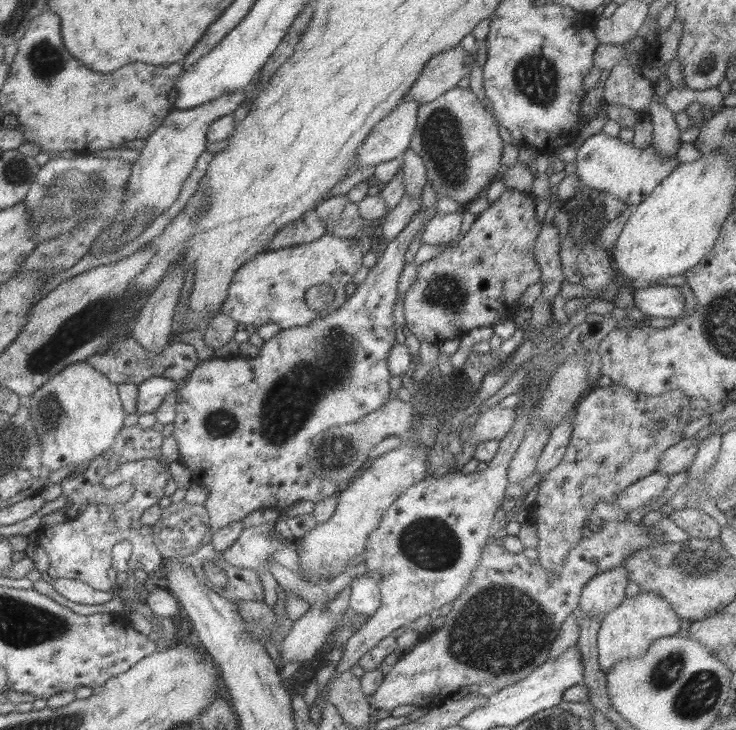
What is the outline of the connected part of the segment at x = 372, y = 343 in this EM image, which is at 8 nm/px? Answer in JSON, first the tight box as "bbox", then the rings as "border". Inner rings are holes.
{"bbox":[172,207,425,531],"border":[[[419,207],[408,220],[401,232],[393,240],[387,243],[383,254],[376,260],[374,266],[369,269],[367,277],[361,284],[356,286],[355,292],[349,296],[349,299],[339,309],[325,315],[323,319],[313,320],[305,326],[293,327],[287,330],[279,330],[273,338],[265,340],[259,348],[259,354],[253,358],[237,357],[229,358],[229,360],[221,360],[220,356],[198,362],[195,368],[187,376],[187,380],[183,380],[176,389],[175,418],[172,421],[172,435],[178,446],[178,462],[186,466],[191,471],[191,480],[193,483],[204,486],[208,490],[207,498],[201,506],[201,510],[208,514],[209,531],[222,529],[223,526],[230,525],[232,522],[240,521],[250,512],[261,508],[272,508],[283,510],[291,506],[298,500],[310,500],[316,503],[318,500],[329,496],[333,492],[338,492],[338,484],[333,481],[317,478],[310,472],[306,456],[311,439],[316,434],[323,434],[325,430],[333,426],[341,426],[345,424],[355,423],[357,419],[370,414],[373,410],[377,410],[379,406],[389,398],[389,378],[392,374],[387,368],[387,356],[391,346],[396,343],[395,325],[391,320],[393,304],[396,301],[397,280],[403,270],[405,251],[407,246],[411,244],[411,240],[415,238],[415,234],[419,232],[425,218],[425,208]]]}

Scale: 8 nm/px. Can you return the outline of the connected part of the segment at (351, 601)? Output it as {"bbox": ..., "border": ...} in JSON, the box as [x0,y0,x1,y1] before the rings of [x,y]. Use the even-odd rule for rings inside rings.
{"bbox":[348,574,381,615],"border":[[[366,574],[357,575],[349,585],[348,608],[360,615],[372,615],[381,603],[379,587],[375,580]]]}

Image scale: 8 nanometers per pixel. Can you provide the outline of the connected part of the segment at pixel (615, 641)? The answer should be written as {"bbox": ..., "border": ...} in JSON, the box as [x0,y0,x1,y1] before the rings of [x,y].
{"bbox":[596,591,681,671],"border":[[[639,591],[632,597],[624,599],[601,619],[596,634],[598,665],[606,671],[614,662],[621,659],[639,658],[645,654],[651,641],[674,635],[679,630],[681,620],[667,601],[659,595]]]}

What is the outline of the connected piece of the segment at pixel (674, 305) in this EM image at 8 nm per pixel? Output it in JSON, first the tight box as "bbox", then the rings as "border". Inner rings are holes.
{"bbox":[633,284,684,319],"border":[[[655,284],[647,288],[634,287],[633,306],[646,317],[674,319],[683,313],[684,298],[677,287]]]}

